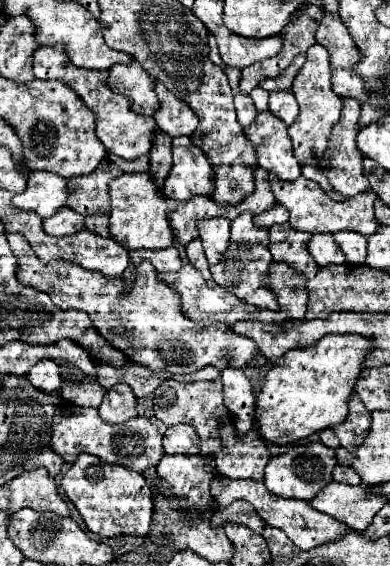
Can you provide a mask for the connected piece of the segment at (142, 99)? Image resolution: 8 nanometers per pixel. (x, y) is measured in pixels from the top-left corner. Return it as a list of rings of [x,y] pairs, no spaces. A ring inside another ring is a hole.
[[[138,61],[126,67],[114,65],[110,69],[108,85],[116,93],[124,93],[134,101],[134,111],[142,115],[154,115],[160,107],[158,95],[154,91],[154,79],[142,69]]]

